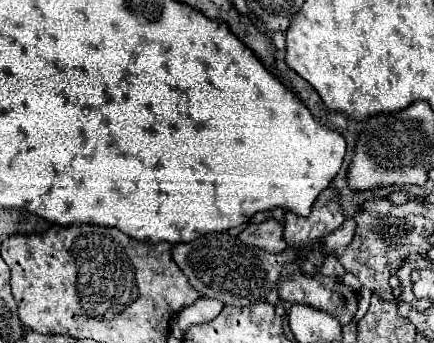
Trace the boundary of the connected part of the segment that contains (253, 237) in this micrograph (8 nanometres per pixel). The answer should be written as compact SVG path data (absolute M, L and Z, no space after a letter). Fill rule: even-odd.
M268 219L260 225L250 223L240 235L238 239L244 241L244 245L256 245L260 249L268 249L268 253L282 253L286 249L286 241L282 237L282 223Z

